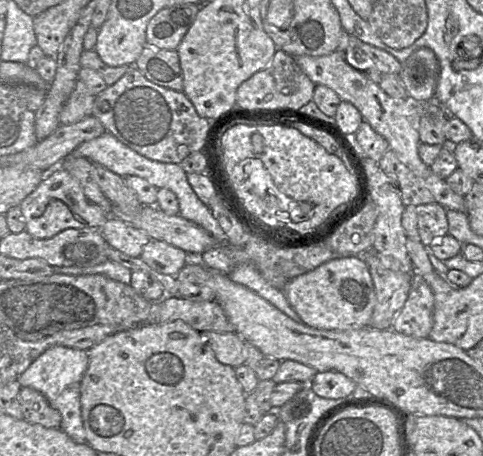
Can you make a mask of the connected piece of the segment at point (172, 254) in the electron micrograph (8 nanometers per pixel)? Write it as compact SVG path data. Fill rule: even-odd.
M150 239L143 247L140 258L151 269L174 277L191 260L182 249L156 239Z

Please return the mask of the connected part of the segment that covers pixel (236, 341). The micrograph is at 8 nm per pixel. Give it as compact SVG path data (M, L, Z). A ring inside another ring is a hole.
M200 332L204 342L211 346L217 360L224 364L236 368L245 364L246 348L244 339L236 332Z

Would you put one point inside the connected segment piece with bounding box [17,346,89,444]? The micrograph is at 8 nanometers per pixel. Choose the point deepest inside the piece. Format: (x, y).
(57, 373)

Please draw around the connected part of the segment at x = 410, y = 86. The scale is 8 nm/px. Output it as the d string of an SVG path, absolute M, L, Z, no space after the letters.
M422 47L400 63L402 69L398 76L409 97L416 102L432 100L439 79L439 62L435 53Z

